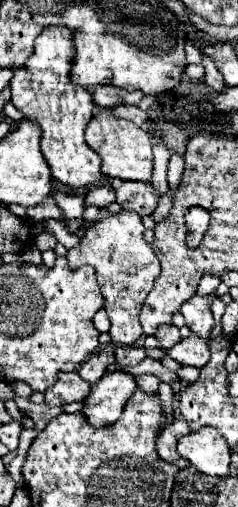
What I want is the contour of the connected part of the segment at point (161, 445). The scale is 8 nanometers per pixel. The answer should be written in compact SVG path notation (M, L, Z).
M174 421L174 423L170 423L158 435L158 441L156 441L156 451L158 451L160 459L178 465L179 469L188 467L189 462L184 457L180 457L180 453L176 451L178 439L184 437L184 435L188 435L188 433L190 433L190 429L188 429L188 423L186 421Z

